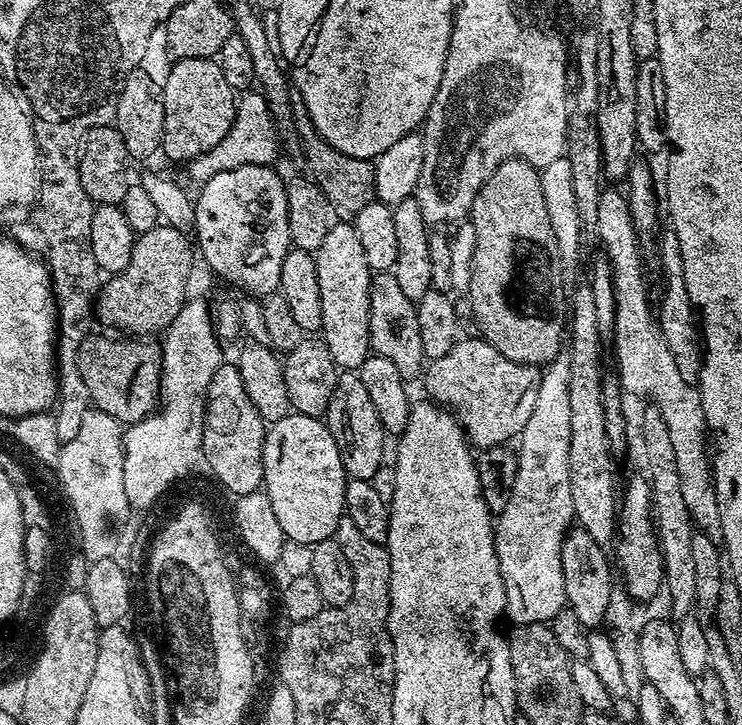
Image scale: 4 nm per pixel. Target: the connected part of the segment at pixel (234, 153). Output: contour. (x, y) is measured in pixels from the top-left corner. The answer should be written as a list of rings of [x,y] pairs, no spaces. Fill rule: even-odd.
[[[248,90],[237,99],[236,117],[222,142],[214,146],[214,150],[206,150],[198,158],[187,161],[188,176],[197,182],[214,178],[214,174],[222,174],[226,170],[234,170],[247,164],[273,163],[276,155],[281,155],[282,147],[276,131],[276,121],[272,119],[268,102],[260,90]]]

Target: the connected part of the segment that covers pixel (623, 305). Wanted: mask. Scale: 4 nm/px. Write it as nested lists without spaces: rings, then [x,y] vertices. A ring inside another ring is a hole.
[[[605,187],[598,198],[598,222],[595,235],[604,243],[603,255],[612,267],[615,286],[615,328],[612,337],[616,354],[616,375],[627,395],[644,396],[662,410],[666,431],[670,433],[674,455],[678,462],[678,479],[686,510],[690,510],[692,523],[711,540],[719,541],[722,514],[718,510],[716,483],[712,477],[710,459],[710,433],[702,410],[702,398],[697,385],[686,382],[675,366],[670,348],[662,338],[653,307],[648,302],[648,288],[644,285],[644,272],[640,269],[640,240],[630,218],[628,198],[623,191]]]

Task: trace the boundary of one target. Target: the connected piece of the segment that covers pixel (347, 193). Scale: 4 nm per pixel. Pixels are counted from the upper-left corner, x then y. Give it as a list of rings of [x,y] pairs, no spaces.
[[[292,86],[289,90],[291,119],[294,122],[295,132],[300,142],[300,151],[303,161],[308,161],[307,173],[329,199],[335,216],[339,221],[348,222],[355,219],[358,211],[363,207],[375,203],[376,200],[376,165],[371,160],[354,158],[352,155],[342,154],[334,150],[317,132],[302,92]]]

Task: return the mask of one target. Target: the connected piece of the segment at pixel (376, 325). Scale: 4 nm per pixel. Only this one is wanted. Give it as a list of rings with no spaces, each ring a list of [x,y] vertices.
[[[377,272],[372,278],[368,343],[371,351],[387,358],[406,382],[412,382],[415,376],[417,379],[426,367],[422,333],[418,330],[416,301],[406,298],[406,294],[398,286],[398,278],[394,278],[391,272]]]

